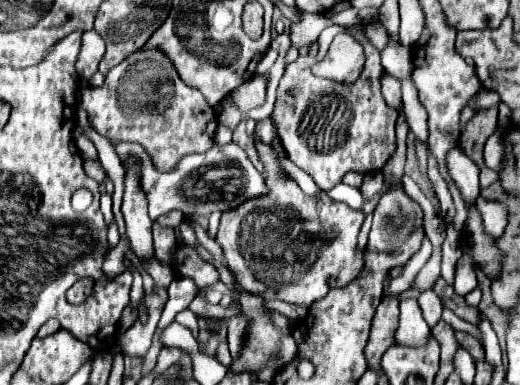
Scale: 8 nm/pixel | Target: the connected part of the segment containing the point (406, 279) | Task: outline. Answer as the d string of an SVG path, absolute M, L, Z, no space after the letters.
M425 243L425 245L409 259L409 263L405 263L405 265L401 267L401 275L389 281L389 287L383 289L383 297L393 297L393 295L397 295L397 293L399 293L399 287L403 287L403 289L411 287L413 279L417 277L417 273L421 271L421 267L427 263L429 255L431 255L431 243Z

